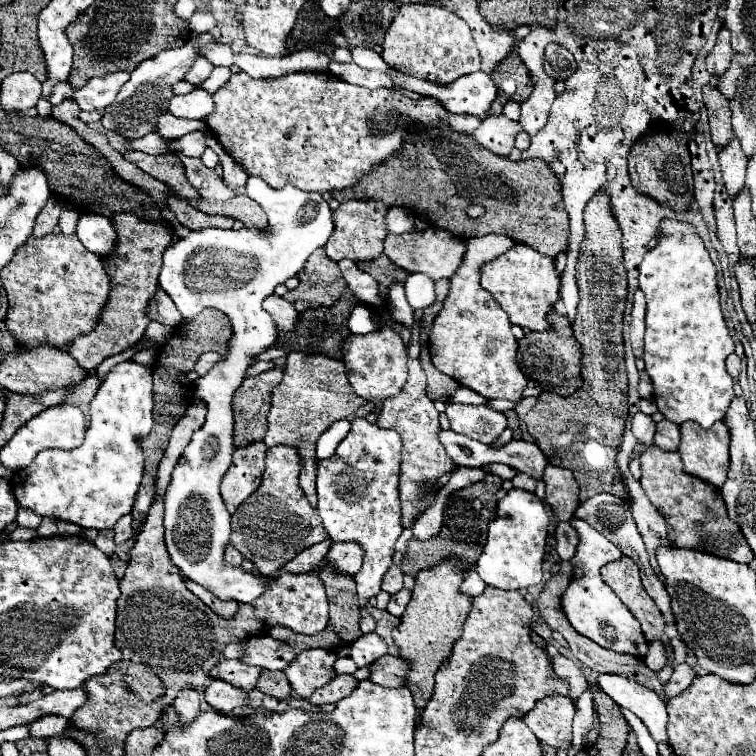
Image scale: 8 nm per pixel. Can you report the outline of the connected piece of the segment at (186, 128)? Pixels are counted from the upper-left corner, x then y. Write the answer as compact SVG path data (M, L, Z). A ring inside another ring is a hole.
M165 112L165 114L159 118L157 126L155 126L157 134L159 134L161 138L165 138L165 140L177 140L177 138L181 138L181 136L189 134L189 132L195 132L195 130L203 130L203 128L207 128L207 124L205 124L205 122L179 120L179 118L171 116L169 112Z

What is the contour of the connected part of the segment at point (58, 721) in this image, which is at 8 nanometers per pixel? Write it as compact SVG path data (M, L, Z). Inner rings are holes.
M43 716L37 722L31 724L31 738L39 738L39 740L47 740L53 736L59 736L63 730L67 728L67 718L61 716Z

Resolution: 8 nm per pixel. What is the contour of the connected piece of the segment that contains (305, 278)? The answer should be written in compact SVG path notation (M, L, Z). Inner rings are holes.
M323 248L315 250L303 270L297 274L299 286L295 290L289 290L283 298L295 306L297 312L303 312L307 308L321 308L331 306L337 302L345 288L345 278Z

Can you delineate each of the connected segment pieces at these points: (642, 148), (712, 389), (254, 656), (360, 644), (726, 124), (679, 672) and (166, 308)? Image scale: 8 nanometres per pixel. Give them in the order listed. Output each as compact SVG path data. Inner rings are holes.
M675 120L667 126L655 126L643 136L629 152L629 176L631 184L657 200L659 204L669 204L673 210L687 210L693 200L693 172L691 172L691 154L687 148L687 134L679 126L681 120Z
M665 218L659 222L657 238L657 246L645 254L639 268L639 288L647 298L647 332L643 348L645 372L653 382L655 404L667 420L675 424L693 420L707 430L725 416L731 398L735 396L733 380L725 370L725 358L735 352L735 344L721 312L717 270L703 246L703 240L689 222Z
M271 636L247 638L247 656L243 662L255 664L267 670L285 670L297 654L285 642L273 640Z
M365 634L355 644L351 644L351 658L359 668L375 662L385 654L387 654L387 646L377 634Z
M703 86L703 100L705 100L705 108L709 112L713 144L717 148L723 148L733 138L729 100L715 86Z
M677 664L673 668L673 676L671 676L669 684L665 684L667 698L675 698L677 694L681 694L687 686L691 686L691 680L695 676L697 676L697 672L689 664Z
M157 288L153 300L149 302L149 318L157 320L163 326L177 326L181 322L181 314L177 310L177 306L173 304L173 300L167 296L165 290Z

